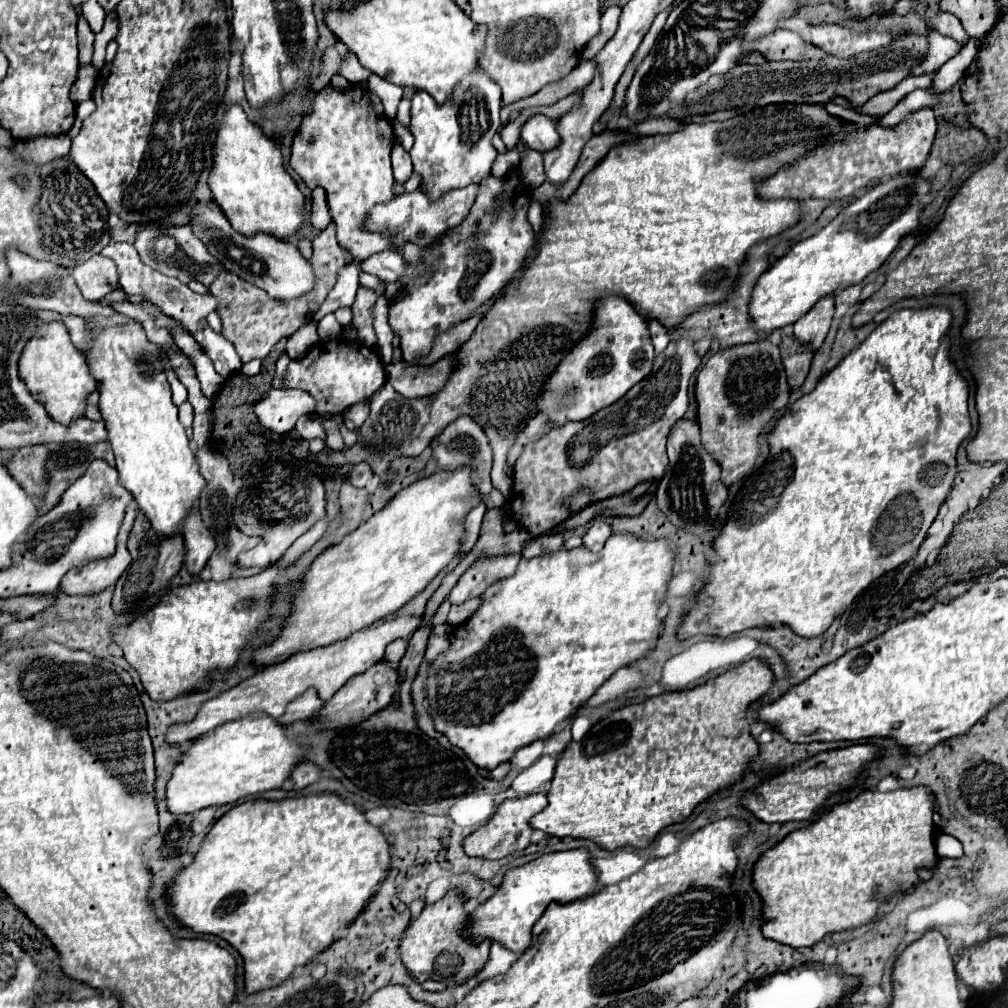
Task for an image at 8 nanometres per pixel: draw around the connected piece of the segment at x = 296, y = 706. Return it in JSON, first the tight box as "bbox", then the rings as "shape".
{"bbox":[276,689,324,725],"shape":[[[308,689],[306,693],[302,693],[294,701],[290,701],[288,707],[286,707],[286,713],[282,717],[278,717],[276,721],[280,725],[290,725],[294,721],[310,719],[310,717],[314,717],[322,709],[322,705],[324,705],[324,701],[316,695],[316,691],[314,689]]]}

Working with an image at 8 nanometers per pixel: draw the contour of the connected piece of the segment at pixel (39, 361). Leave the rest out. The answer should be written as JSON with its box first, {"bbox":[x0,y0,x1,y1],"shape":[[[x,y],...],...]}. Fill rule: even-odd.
{"bbox":[18,321,98,425],"shape":[[[60,321],[36,327],[32,339],[20,353],[18,373],[26,383],[28,393],[46,407],[54,421],[62,425],[68,425],[76,417],[84,417],[86,397],[98,387],[96,379],[90,375],[86,357],[72,345],[66,327]]]}

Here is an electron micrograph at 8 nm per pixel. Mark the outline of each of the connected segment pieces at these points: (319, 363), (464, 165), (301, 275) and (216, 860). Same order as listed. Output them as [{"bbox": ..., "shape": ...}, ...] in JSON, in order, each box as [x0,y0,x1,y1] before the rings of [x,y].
[{"bbox":[284,337,386,415],"shape":[[[344,337],[318,341],[304,357],[292,359],[284,373],[284,389],[302,389],[316,401],[314,415],[340,415],[348,407],[368,401],[386,383],[386,373],[380,357],[362,345]]]},{"bbox":[410,81,500,199],"shape":[[[462,81],[450,99],[446,99],[442,105],[436,103],[426,91],[416,91],[412,97],[412,121],[410,131],[414,135],[414,147],[410,151],[414,171],[422,175],[422,189],[436,199],[442,197],[450,189],[466,187],[472,181],[482,181],[484,177],[490,177],[490,167],[496,159],[496,149],[492,147],[490,139],[500,127],[498,115],[486,115],[486,129],[478,135],[466,135],[460,125],[460,111],[464,105],[464,93],[470,89],[470,81]]]},{"bbox":[190,203,316,301],"shape":[[[216,203],[208,205],[194,205],[190,213],[190,227],[198,239],[206,245],[208,253],[216,257],[228,271],[236,273],[244,281],[264,289],[272,299],[288,301],[304,295],[310,291],[316,283],[312,267],[308,265],[308,259],[300,255],[296,245],[276,239],[266,233],[256,233],[252,237],[246,237],[232,229],[228,219],[224,217],[222,209]]]},{"bbox":[166,793,390,993],"shape":[[[318,793],[318,795],[302,795],[302,797],[292,797],[292,799],[282,799],[282,801],[246,801],[242,805],[232,807],[228,813],[224,813],[210,829],[210,833],[204,837],[200,849],[196,851],[192,863],[184,867],[174,881],[166,887],[168,891],[168,903],[172,905],[172,915],[180,925],[194,933],[210,933],[218,935],[224,941],[228,941],[244,959],[244,989],[246,993],[258,993],[270,987],[280,985],[284,979],[290,977],[290,973],[296,967],[306,965],[310,959],[314,959],[320,951],[324,951],[332,941],[334,933],[344,929],[350,919],[354,919],[378,887],[378,883],[384,877],[384,869],[390,865],[390,845],[384,837],[384,833],[370,825],[354,805],[344,803],[340,797],[334,793]]]}]

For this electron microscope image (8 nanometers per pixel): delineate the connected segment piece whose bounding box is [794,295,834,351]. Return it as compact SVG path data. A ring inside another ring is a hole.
M826 295L804 317L800 317L800 321L796 321L794 335L800 341L810 343L816 351L826 339L832 315L834 315L834 297Z

